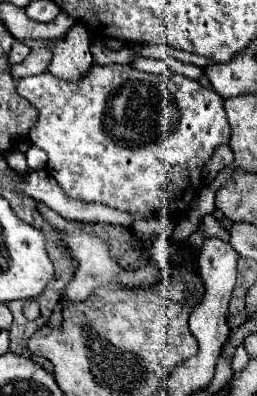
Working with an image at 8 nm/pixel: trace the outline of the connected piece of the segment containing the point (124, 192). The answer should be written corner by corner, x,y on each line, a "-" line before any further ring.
93,63
77,81
61,79
49,71
19,79
17,93
39,111
39,121
29,139
49,155
49,173
53,173
65,195
127,211
133,221
161,213
167,203
171,203
171,217
183,217
203,189
203,167
219,145
229,143
231,129
223,111
223,97
173,71
155,75
131,65

